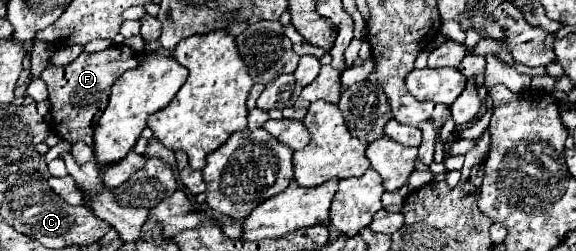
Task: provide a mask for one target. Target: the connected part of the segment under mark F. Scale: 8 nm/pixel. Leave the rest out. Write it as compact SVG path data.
M112 45L100 53L82 53L78 59L74 59L68 65L48 65L42 71L42 79L48 85L48 93L50 93L50 113L52 113L52 121L50 121L50 129L56 135L62 135L66 141L74 143L74 141L86 141L88 145L92 145L92 131L94 125L100 117L100 113L96 113L92 117L92 109L80 109L76 101L108 101L110 99L110 89L114 85L114 81L128 69L136 67L138 61L138 53L128 47L128 45Z

